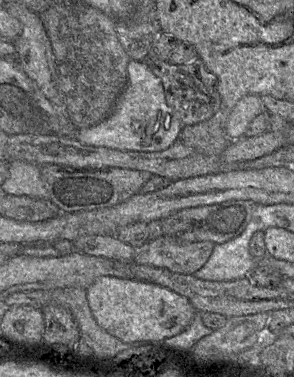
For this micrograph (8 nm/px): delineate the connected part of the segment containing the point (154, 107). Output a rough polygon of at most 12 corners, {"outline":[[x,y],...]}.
{"outline":[[130,60],[111,114],[77,130],[88,146],[153,153],[184,127],[163,84]]}

